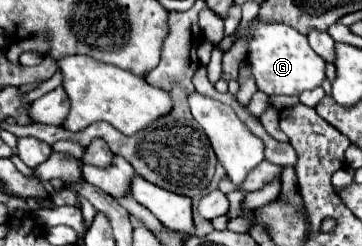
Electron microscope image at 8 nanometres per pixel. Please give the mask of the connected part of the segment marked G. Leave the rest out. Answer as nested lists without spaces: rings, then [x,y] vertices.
[[[252,20],[244,28],[240,26],[234,36],[236,40],[246,40],[246,60],[250,62],[250,70],[258,90],[262,90],[264,94],[300,96],[304,90],[320,86],[322,80],[326,78],[324,74],[326,62],[310,48],[306,36],[288,24]]]

